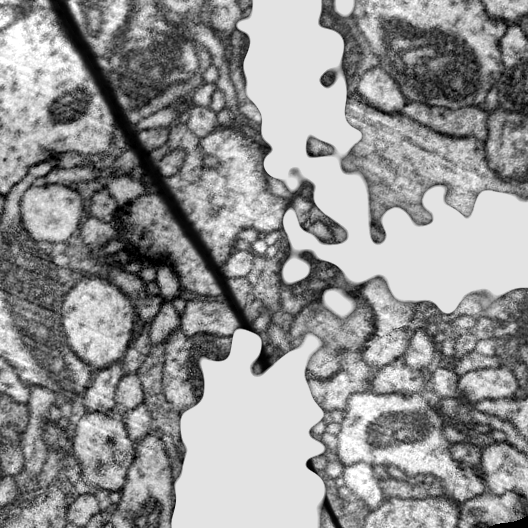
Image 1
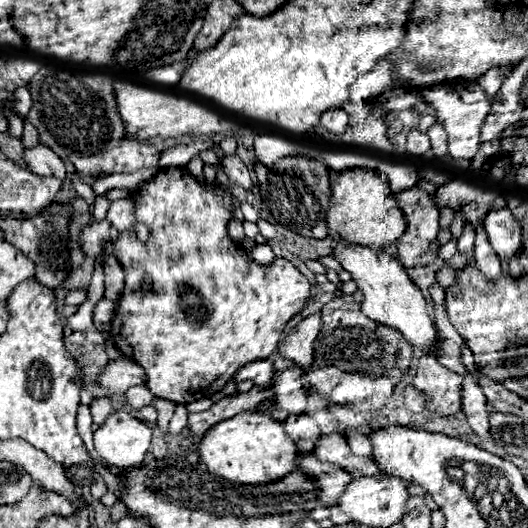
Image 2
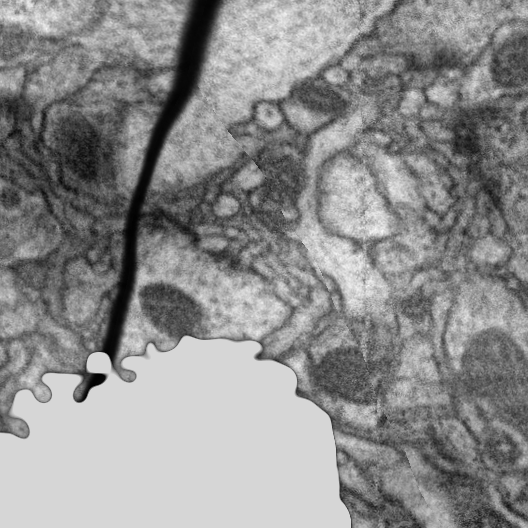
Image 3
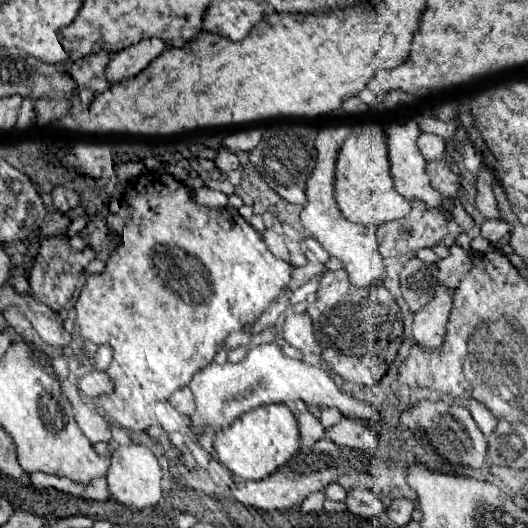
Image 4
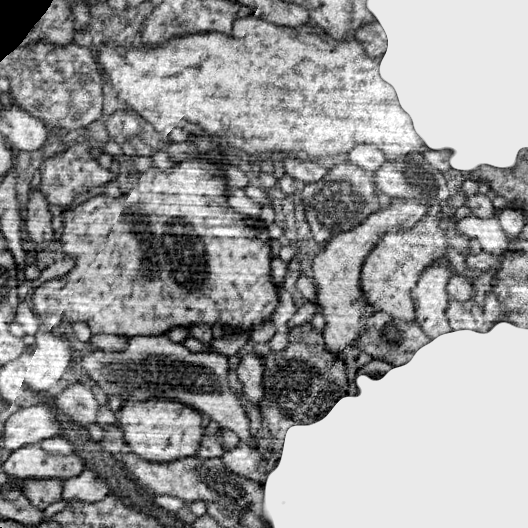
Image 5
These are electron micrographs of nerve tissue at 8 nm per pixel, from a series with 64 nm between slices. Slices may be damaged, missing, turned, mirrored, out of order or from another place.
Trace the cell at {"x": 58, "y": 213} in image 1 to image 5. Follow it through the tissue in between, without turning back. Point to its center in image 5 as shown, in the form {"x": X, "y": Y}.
{"x": 41, "y": 361}

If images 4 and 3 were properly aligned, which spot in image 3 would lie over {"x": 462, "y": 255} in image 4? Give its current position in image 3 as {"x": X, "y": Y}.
{"x": 459, "y": 278}

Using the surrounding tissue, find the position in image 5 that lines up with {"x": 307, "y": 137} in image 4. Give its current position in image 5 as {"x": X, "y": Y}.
{"x": 363, "y": 203}

